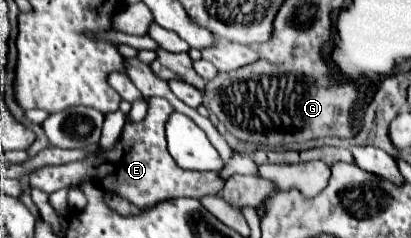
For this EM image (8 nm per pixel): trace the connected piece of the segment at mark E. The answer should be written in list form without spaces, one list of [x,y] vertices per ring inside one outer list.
[[[152,97],[148,103],[150,105],[148,105],[146,117],[138,123],[128,119],[126,127],[122,129],[120,139],[114,143],[112,149],[98,147],[94,153],[86,155],[80,161],[40,167],[30,173],[30,185],[46,193],[54,193],[58,189],[66,189],[66,187],[78,185],[84,179],[90,179],[98,187],[104,187],[106,191],[114,191],[138,207],[148,207],[158,201],[166,201],[174,197],[202,199],[204,195],[220,195],[226,181],[218,175],[218,171],[210,171],[210,173],[184,171],[176,165],[172,155],[168,155],[168,147],[164,139],[164,125],[170,113],[174,111],[172,105],[162,97]]]

